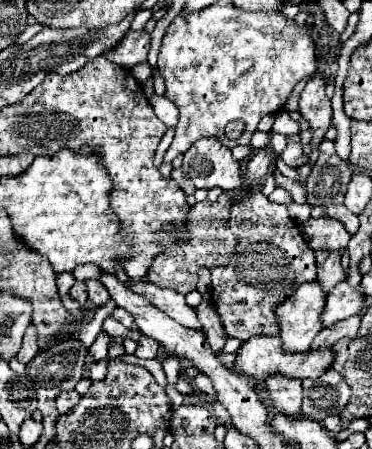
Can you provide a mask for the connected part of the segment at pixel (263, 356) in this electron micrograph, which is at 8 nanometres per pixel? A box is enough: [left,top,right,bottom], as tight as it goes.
[235,335,335,381]

